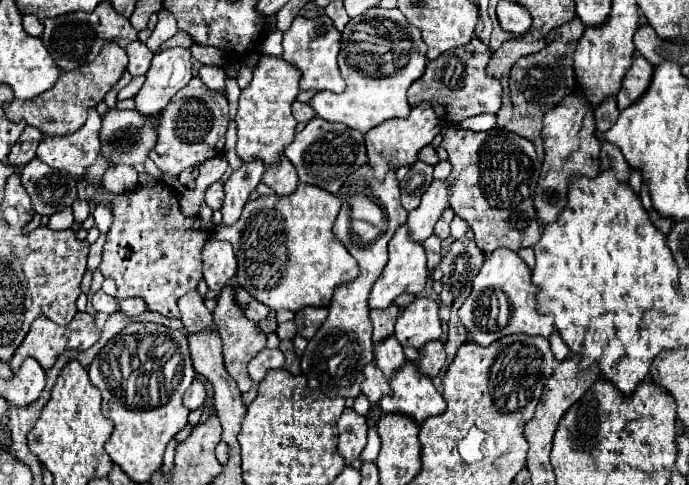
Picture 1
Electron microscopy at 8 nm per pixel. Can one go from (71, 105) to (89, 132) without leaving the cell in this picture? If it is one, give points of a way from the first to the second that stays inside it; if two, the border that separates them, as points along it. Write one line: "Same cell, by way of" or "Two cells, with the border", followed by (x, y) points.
Two cells, with the border (44, 137), (63, 137), (74, 134), (85, 124), (88, 111), (95, 109)

